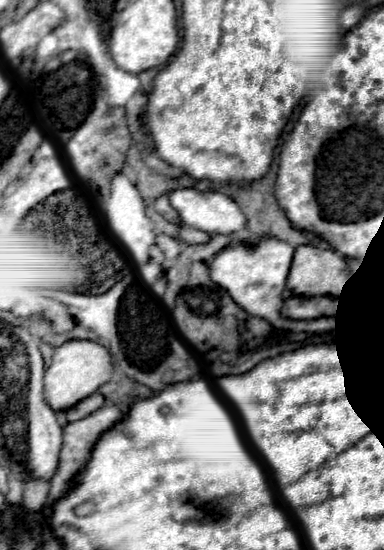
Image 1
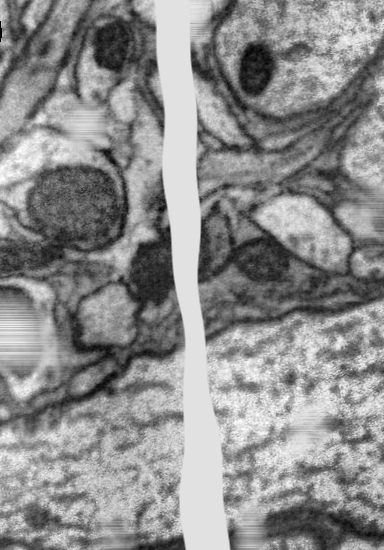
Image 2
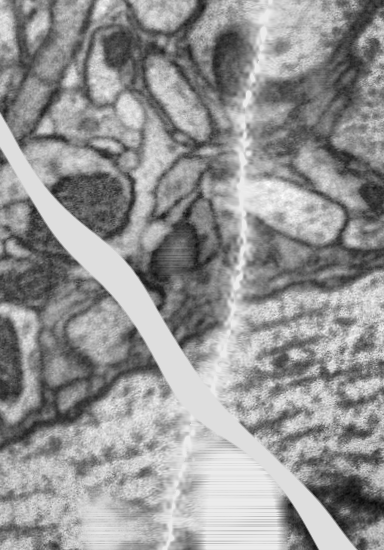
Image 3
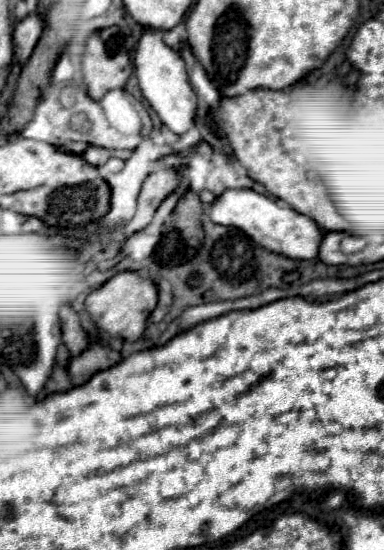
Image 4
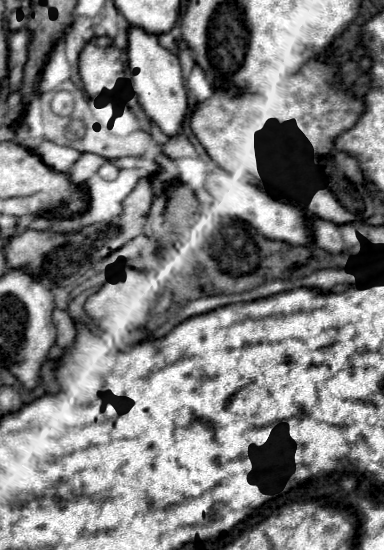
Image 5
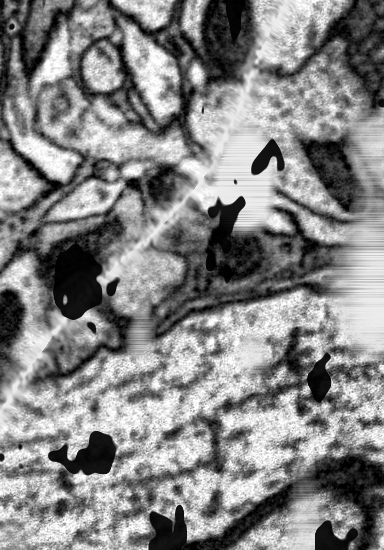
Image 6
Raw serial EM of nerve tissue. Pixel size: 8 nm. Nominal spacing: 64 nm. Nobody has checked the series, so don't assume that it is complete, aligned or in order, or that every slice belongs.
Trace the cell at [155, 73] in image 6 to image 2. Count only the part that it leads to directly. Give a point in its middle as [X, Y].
[213, 113]

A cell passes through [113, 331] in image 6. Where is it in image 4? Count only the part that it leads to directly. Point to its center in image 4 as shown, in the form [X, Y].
[98, 358]

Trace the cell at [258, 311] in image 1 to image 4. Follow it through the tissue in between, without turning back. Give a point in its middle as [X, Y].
[279, 229]

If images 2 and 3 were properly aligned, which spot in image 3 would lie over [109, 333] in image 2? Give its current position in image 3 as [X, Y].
[96, 358]

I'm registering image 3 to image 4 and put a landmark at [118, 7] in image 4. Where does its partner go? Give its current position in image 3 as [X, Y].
[121, 9]

